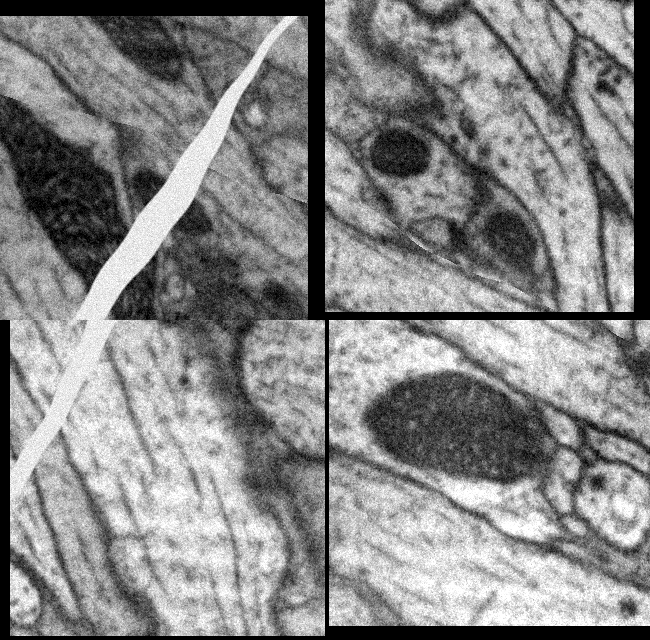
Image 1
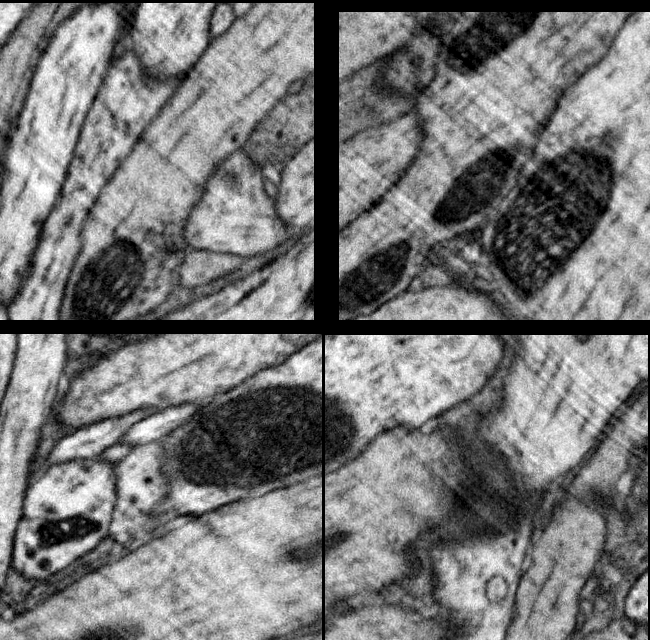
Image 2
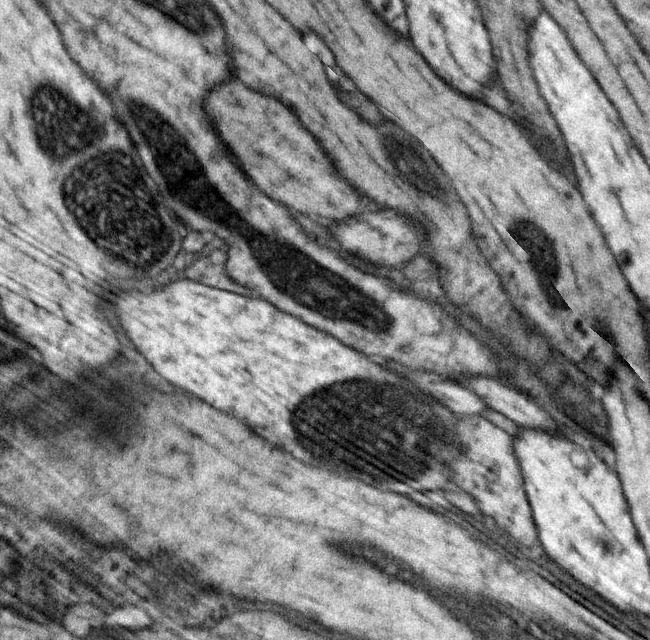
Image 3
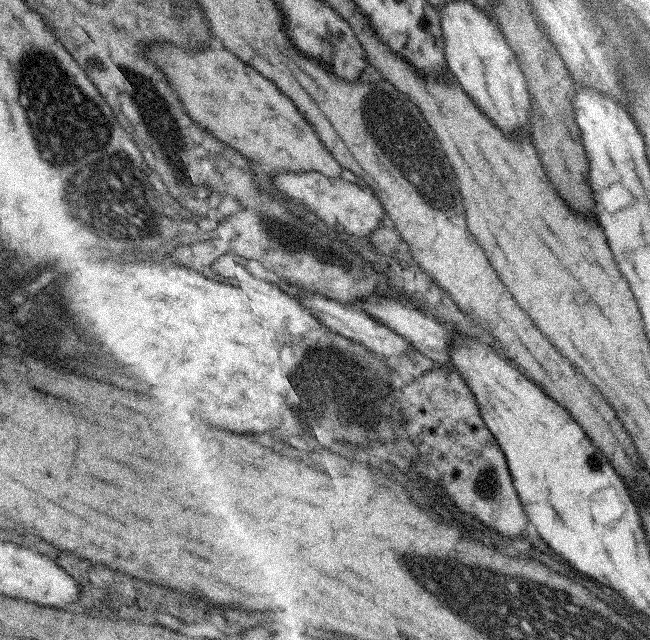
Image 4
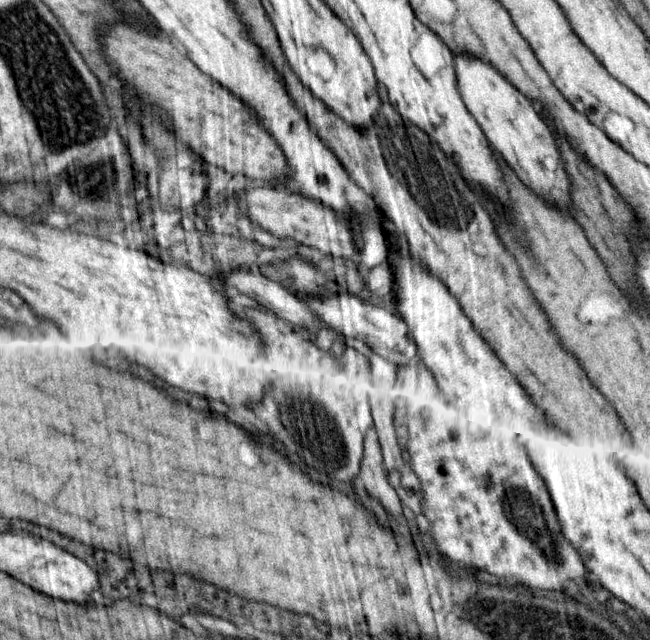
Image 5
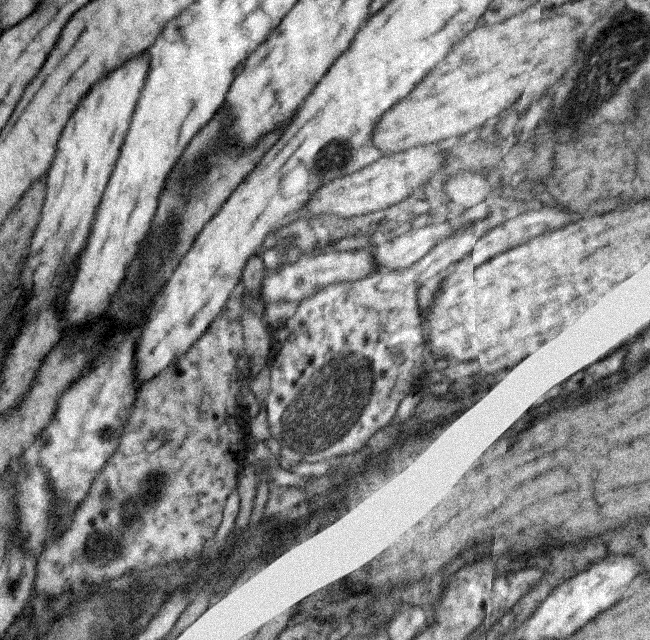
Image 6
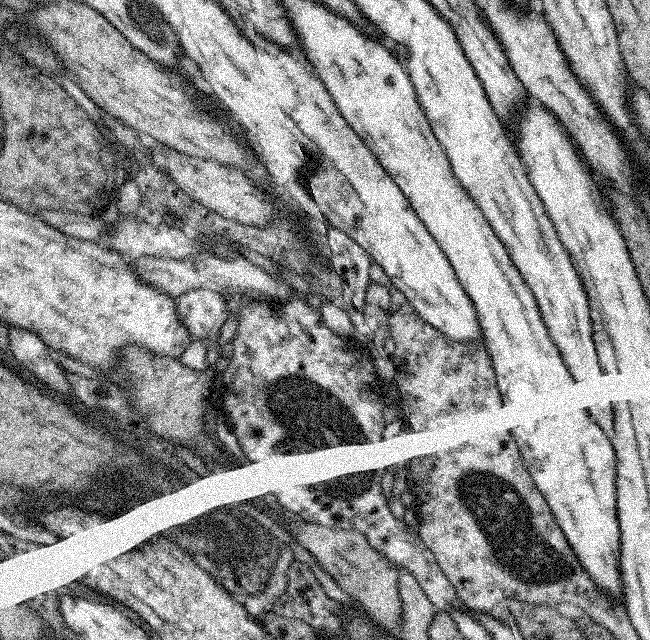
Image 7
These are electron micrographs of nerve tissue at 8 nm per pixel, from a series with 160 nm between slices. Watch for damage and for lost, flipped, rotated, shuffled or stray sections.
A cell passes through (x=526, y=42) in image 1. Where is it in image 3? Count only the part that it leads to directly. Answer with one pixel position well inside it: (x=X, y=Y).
(x=642, y=228)

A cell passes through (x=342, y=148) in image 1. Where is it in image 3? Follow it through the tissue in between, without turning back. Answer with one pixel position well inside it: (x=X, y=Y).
(x=286, y=161)

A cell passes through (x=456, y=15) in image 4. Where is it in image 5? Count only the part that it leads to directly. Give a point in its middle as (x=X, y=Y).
(x=520, y=135)

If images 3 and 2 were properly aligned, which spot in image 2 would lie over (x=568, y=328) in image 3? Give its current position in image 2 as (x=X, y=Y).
(x=90, y=351)

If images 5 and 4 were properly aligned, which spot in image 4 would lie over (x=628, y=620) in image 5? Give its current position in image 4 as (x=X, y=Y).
(x=603, y=595)

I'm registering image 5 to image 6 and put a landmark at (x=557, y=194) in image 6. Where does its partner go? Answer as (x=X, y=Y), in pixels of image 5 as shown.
(x=71, y=191)

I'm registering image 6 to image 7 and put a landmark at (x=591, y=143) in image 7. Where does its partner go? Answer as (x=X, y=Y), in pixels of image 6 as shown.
(x=37, y=148)

